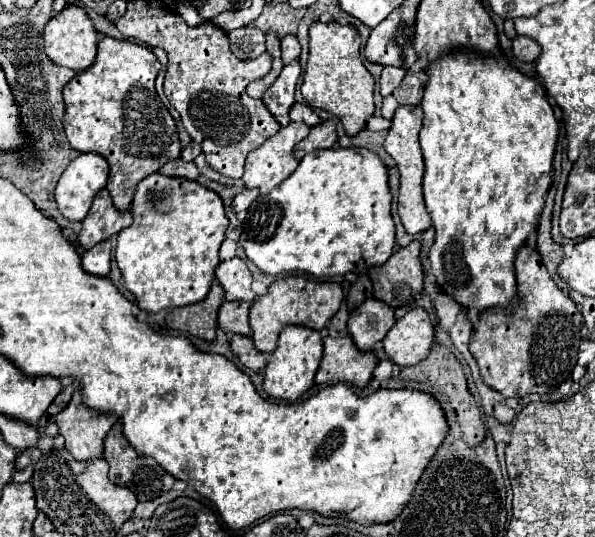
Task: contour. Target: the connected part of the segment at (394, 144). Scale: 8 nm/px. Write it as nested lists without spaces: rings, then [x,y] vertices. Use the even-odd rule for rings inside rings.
[[[399,106],[395,110],[395,116],[391,120],[391,128],[389,134],[385,138],[385,150],[387,154],[397,162],[399,174],[401,174],[401,188],[399,188],[399,216],[401,222],[405,226],[405,230],[409,234],[419,234],[425,232],[427,228],[431,228],[431,216],[425,208],[425,200],[423,200],[423,190],[421,190],[421,182],[423,182],[423,154],[419,148],[419,130],[423,124],[423,110],[419,106]]]

